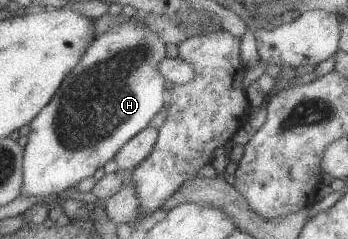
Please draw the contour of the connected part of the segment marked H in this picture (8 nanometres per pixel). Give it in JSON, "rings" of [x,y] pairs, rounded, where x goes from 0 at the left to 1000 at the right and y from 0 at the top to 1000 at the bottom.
{"rings":[[[365,84],[264,163],[227,259],[210,276],[210,293],[193,301],[193,318],[181,318],[181,343],[170,351],[147,418],[83,515],[86,540],[63,653],[57,812],[161,824],[325,665],[342,615],[411,544],[440,481],[468,452],[474,326],[451,301],[451,268],[474,234],[480,226],[468,167],[428,109],[394,84]]]}

